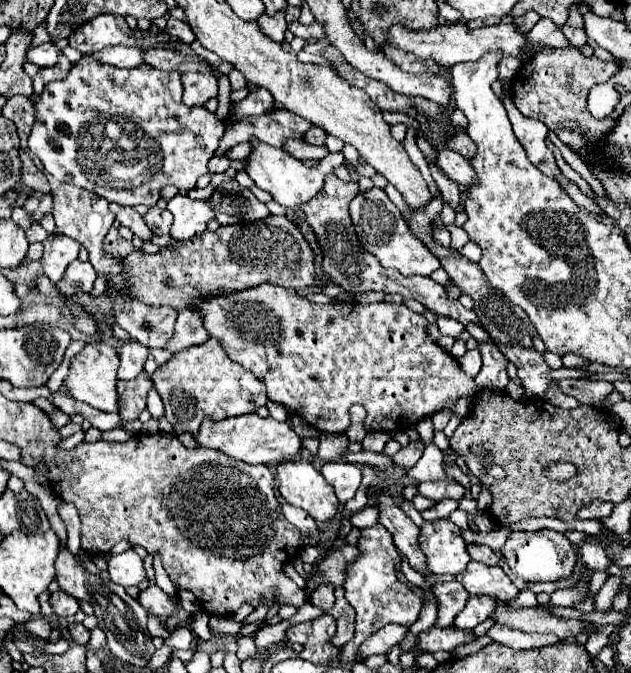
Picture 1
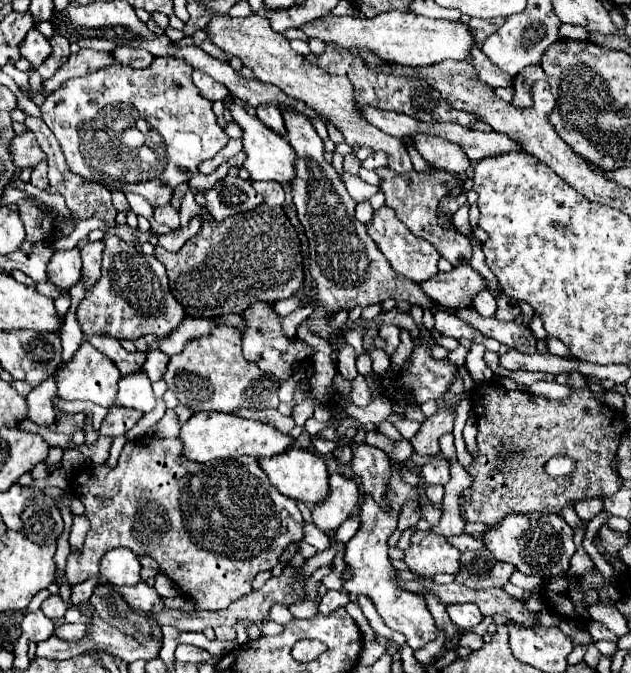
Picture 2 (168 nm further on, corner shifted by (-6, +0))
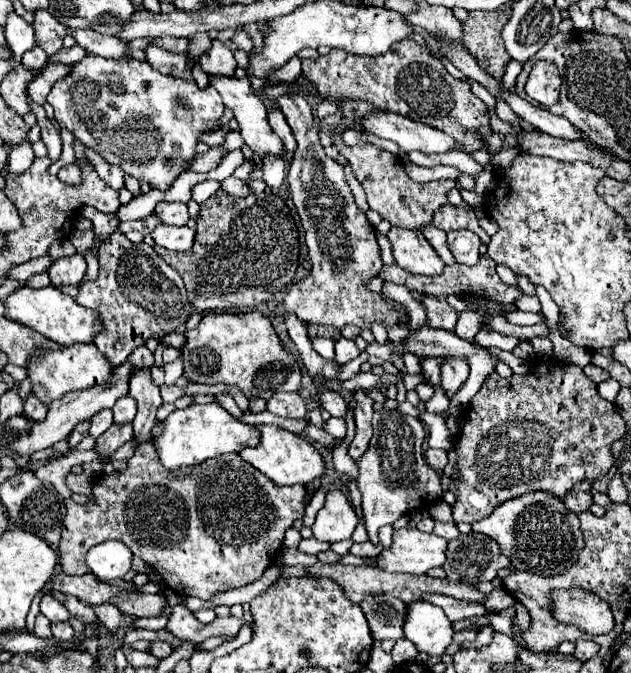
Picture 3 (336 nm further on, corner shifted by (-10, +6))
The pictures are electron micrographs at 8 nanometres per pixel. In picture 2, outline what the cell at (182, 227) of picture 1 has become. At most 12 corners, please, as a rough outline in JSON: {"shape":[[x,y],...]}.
{"shape":[[191,218],[187,228],[159,234],[159,246],[179,252],[199,232],[201,222]]}

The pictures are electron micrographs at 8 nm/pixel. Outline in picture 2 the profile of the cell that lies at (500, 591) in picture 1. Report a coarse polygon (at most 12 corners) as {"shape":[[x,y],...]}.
{"shape":[[489,550],[463,552],[455,582],[473,590],[501,588],[515,566]]}

